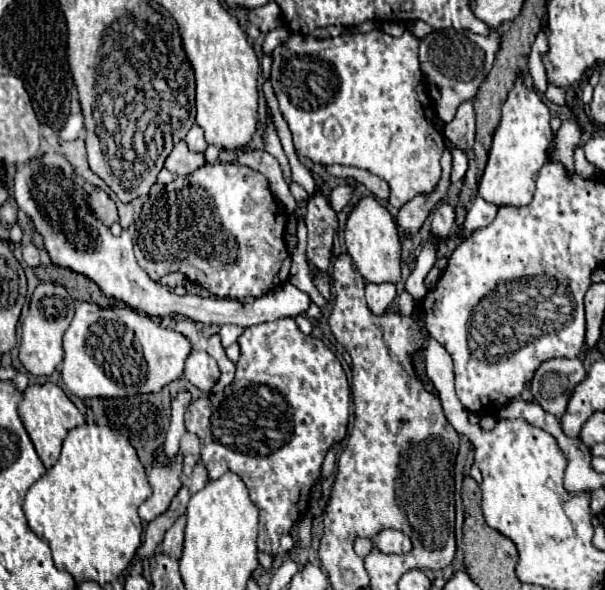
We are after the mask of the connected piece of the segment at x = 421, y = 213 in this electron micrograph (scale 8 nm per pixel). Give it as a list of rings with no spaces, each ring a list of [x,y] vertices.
[[[446,147],[440,159],[440,167],[442,167],[442,175],[438,181],[438,187],[434,187],[434,191],[430,195],[416,195],[412,201],[408,201],[400,211],[398,211],[398,227],[406,233],[416,233],[424,219],[430,215],[430,211],[438,205],[438,201],[444,199],[448,187],[450,187],[450,169],[452,169],[452,153]]]

